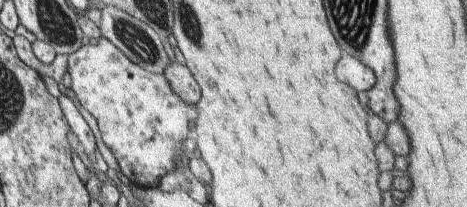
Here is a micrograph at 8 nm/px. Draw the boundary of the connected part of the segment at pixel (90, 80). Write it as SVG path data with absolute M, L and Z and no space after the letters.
M104 36L98 37L96 44L82 45L75 53L69 54L67 71L72 79L72 89L82 106L96 118L102 142L114 154L121 172L130 182L142 188L156 186L168 172L175 170L175 158L186 138L192 135L188 126L192 109L172 92L164 74L148 73L116 48Z

